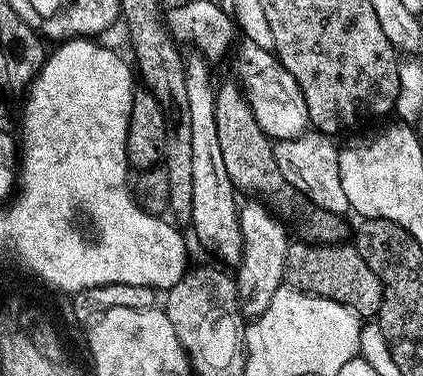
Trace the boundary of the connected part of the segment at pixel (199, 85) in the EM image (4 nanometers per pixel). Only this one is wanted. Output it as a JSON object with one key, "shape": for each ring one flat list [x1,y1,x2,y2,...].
{"shape":[[199,52,189,53,184,59,185,64,185,74,186,74,186,87,187,87,187,99,190,102,190,113,191,113,191,147,193,148,193,214,192,221,190,223,191,229,196,229,196,234,221,258,224,262,232,262,232,264,239,263,243,256,243,236,240,231,240,211,238,209,238,201,236,202,236,197,238,197,238,191,235,186,233,186,230,180,230,172,226,172,226,163,222,160,222,148,218,145,218,124,214,124,214,104,216,103,216,91,214,89,214,81,212,82,212,74,208,71,210,67,209,61,204,57,203,54]]}

